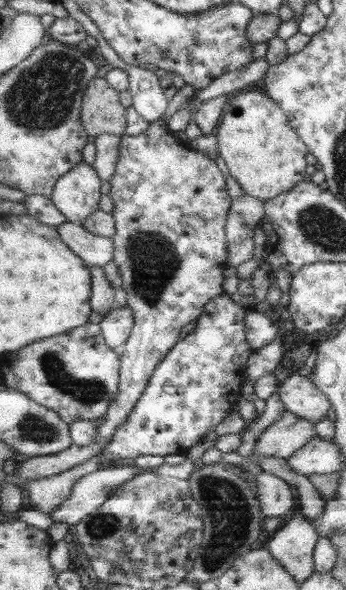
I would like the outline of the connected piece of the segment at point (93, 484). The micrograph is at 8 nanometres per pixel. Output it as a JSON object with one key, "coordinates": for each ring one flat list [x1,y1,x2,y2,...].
{"coordinates":[[128,465,113,468,100,468,83,476,74,486,72,494,59,509,53,510,53,522,65,522,67,525,77,525,91,512,98,510,105,500,108,500,116,488,125,485,131,478,140,473,150,472,150,468]]}

